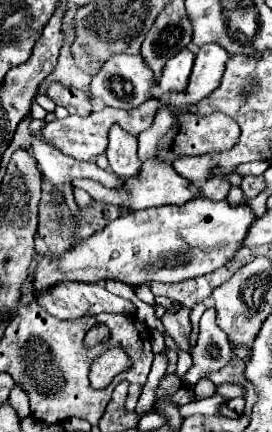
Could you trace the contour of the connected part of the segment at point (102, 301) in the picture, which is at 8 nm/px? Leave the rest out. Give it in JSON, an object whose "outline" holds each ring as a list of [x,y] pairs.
{"outline":[[[59,282],[47,290],[37,290],[37,302],[57,318],[79,318],[83,314],[135,314],[137,306],[131,300],[109,294],[99,284]]]}

